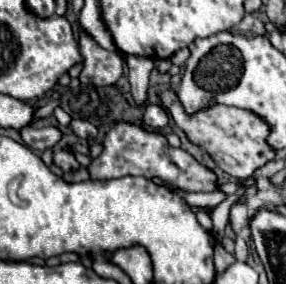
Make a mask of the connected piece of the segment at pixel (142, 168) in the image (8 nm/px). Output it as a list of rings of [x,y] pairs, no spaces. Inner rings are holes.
[[[118,123],[104,139],[100,157],[92,159],[92,165],[88,167],[90,179],[118,179],[126,175],[142,175],[142,177],[160,177],[172,187],[180,187],[184,191],[214,191],[216,187],[216,175],[200,165],[192,155],[188,155],[182,149],[174,149],[168,145],[166,137],[162,137],[156,131],[146,131],[138,125]],[[116,137],[116,143],[114,139]],[[118,151],[118,153],[112,153]]]

